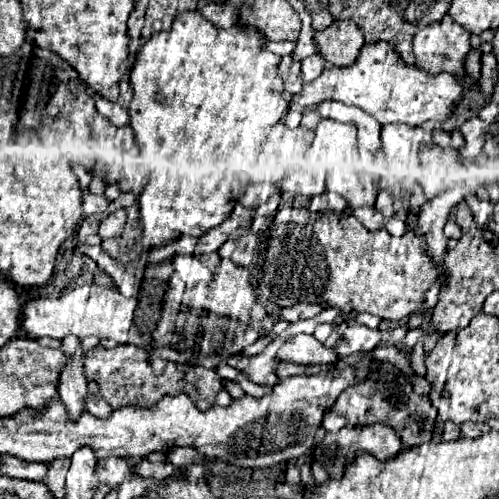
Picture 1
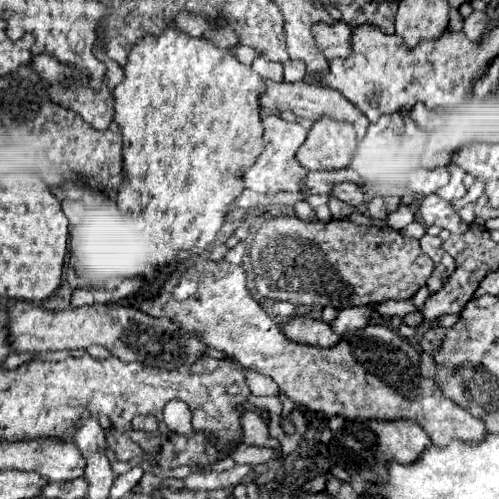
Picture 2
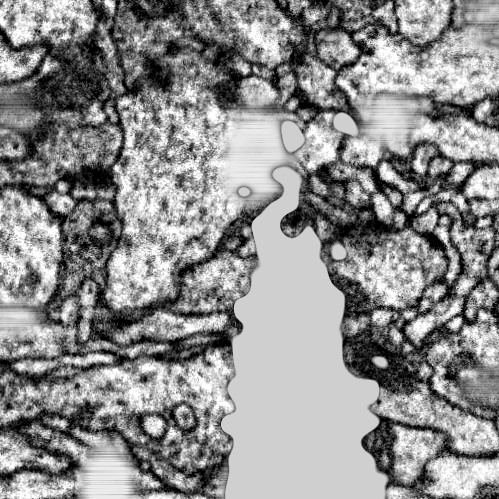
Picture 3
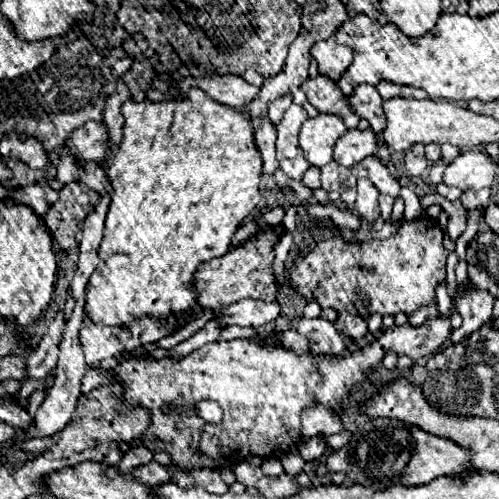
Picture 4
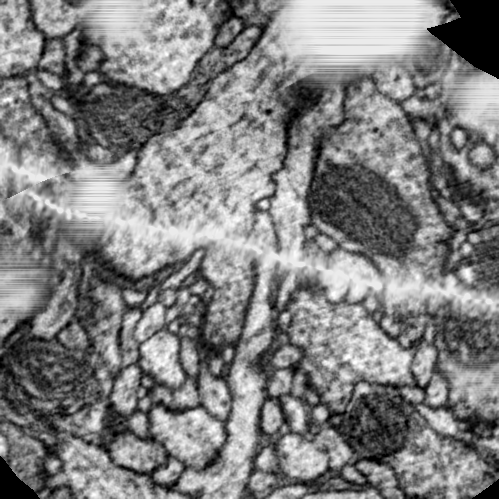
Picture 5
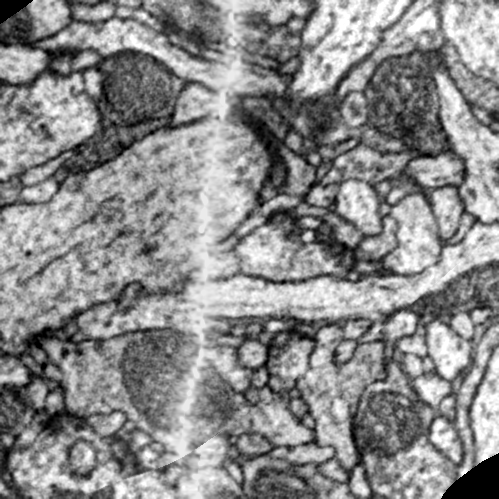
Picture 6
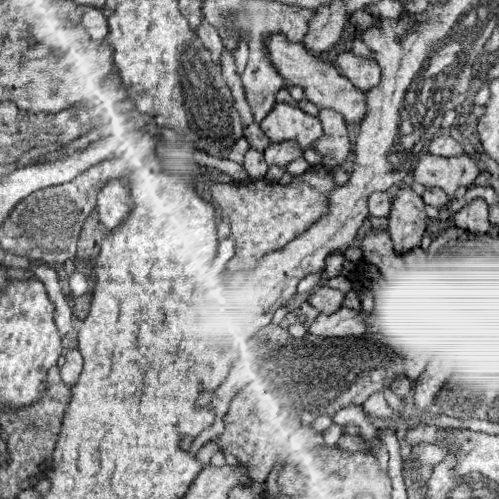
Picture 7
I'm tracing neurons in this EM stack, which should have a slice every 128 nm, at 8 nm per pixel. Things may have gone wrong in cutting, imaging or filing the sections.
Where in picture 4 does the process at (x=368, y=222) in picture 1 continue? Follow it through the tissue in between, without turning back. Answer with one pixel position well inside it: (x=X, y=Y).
(x=312, y=178)

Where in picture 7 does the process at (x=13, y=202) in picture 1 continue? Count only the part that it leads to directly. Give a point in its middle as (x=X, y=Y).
(x=1, y=360)

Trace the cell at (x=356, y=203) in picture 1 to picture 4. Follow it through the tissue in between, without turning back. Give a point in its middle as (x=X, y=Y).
(x=368, y=200)

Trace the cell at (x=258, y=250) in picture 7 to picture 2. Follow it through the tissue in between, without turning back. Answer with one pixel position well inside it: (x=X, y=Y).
(x=375, y=373)

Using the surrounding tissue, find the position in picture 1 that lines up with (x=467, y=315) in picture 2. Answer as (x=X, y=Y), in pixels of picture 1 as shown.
(x=463, y=340)

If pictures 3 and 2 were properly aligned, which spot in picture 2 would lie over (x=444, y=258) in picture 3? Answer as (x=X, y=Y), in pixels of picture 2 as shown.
(x=445, y=260)

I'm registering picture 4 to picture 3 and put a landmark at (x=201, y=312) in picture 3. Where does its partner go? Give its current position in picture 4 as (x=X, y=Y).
(x=196, y=309)

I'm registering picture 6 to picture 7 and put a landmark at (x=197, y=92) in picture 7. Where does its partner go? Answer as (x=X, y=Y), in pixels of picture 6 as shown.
(x=324, y=115)

